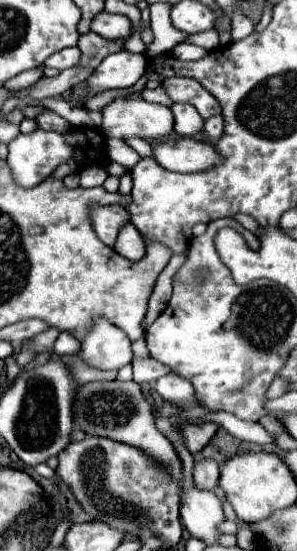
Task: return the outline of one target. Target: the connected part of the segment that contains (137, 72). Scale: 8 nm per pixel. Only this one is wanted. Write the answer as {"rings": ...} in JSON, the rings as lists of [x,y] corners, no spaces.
{"rings":[[[121,50],[121,52],[117,52],[117,54],[107,56],[107,58],[97,66],[97,70],[93,72],[93,76],[85,82],[89,92],[87,92],[87,96],[83,98],[83,104],[85,104],[85,100],[89,100],[89,98],[93,98],[95,94],[101,94],[101,92],[105,92],[105,90],[131,88],[131,86],[143,76],[145,66],[147,66],[147,58],[145,58],[143,54],[129,54],[127,50]]]}

